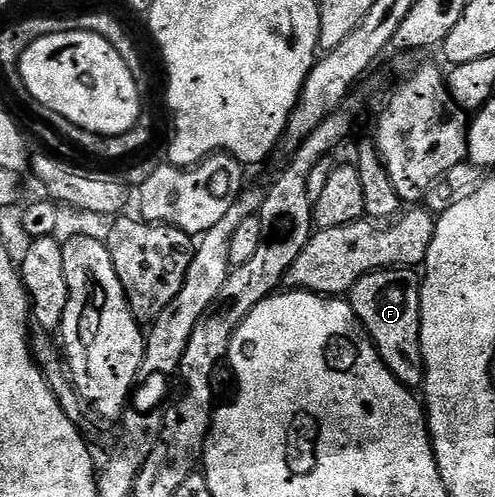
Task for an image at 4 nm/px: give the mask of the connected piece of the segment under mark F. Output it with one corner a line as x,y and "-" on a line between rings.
387,269
373,271
348,293
350,308
362,323
370,340
378,348
384,365
405,387
418,389
426,377
426,362
422,356
422,314
420,313
419,276
410,269

